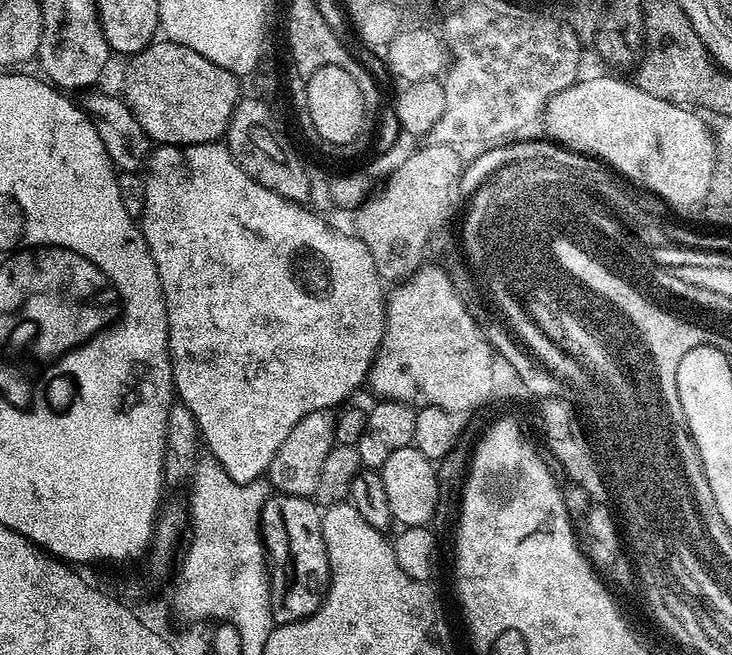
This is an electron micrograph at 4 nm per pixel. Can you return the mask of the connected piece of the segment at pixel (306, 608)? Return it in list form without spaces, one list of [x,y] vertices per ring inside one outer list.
[[[290,496],[290,506],[294,506],[294,520],[300,524],[300,544],[294,538],[294,554],[296,556],[296,570],[298,576],[294,576],[294,592],[292,596],[282,596],[284,592],[272,594],[272,622],[273,625],[297,624],[299,620],[305,620],[312,616],[322,606],[325,594],[328,593],[328,579],[332,577],[330,562],[326,554],[326,542],[322,538],[322,508],[315,499],[307,496]]]

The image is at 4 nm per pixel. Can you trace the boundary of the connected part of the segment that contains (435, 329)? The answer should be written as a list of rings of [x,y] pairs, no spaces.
[[[449,292],[429,293],[429,306],[426,309],[413,307],[407,293],[394,300],[392,308],[383,305],[382,331],[376,351],[370,361],[366,384],[377,392],[381,401],[393,400],[398,404],[413,406],[414,403],[443,404],[445,408],[464,408],[465,405],[481,404],[481,397],[489,389],[488,348],[476,336],[472,322],[460,309],[459,301]]]

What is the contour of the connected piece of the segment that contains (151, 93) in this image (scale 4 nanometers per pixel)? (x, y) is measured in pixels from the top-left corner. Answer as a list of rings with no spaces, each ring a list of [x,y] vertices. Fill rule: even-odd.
[[[167,38],[136,53],[125,66],[122,99],[149,141],[161,144],[210,144],[225,135],[233,106],[242,92],[237,77],[202,54]]]

